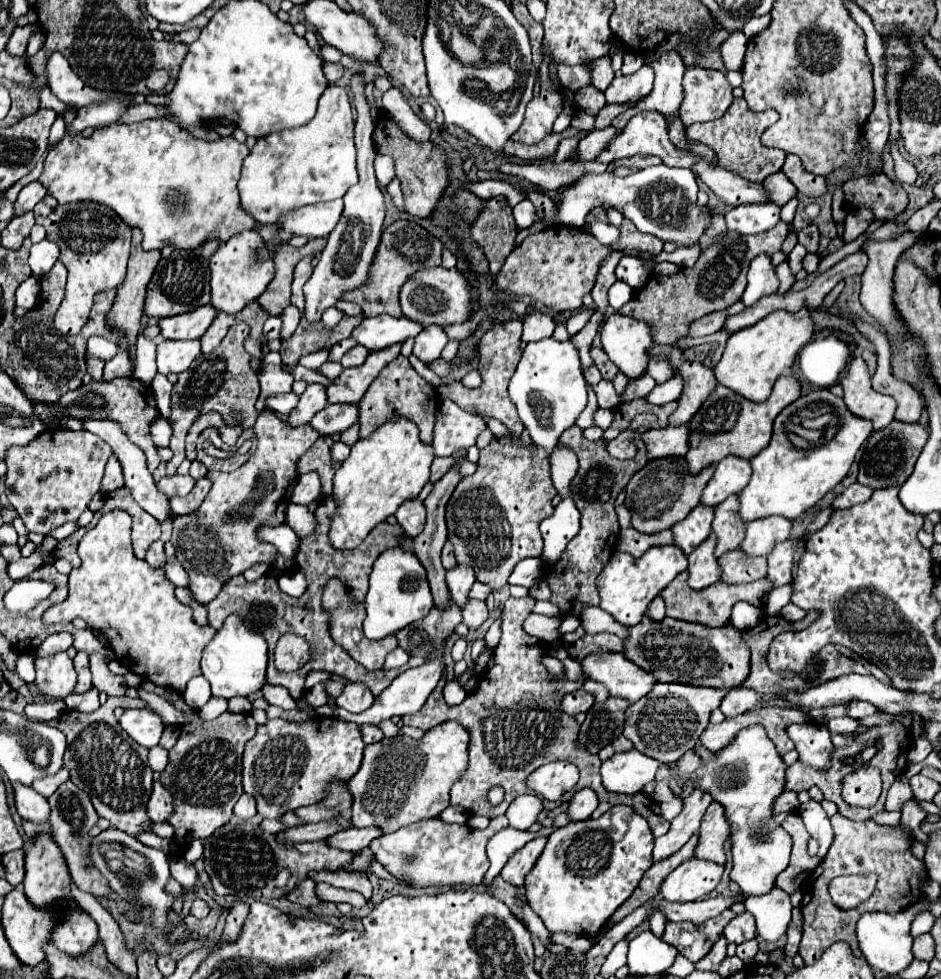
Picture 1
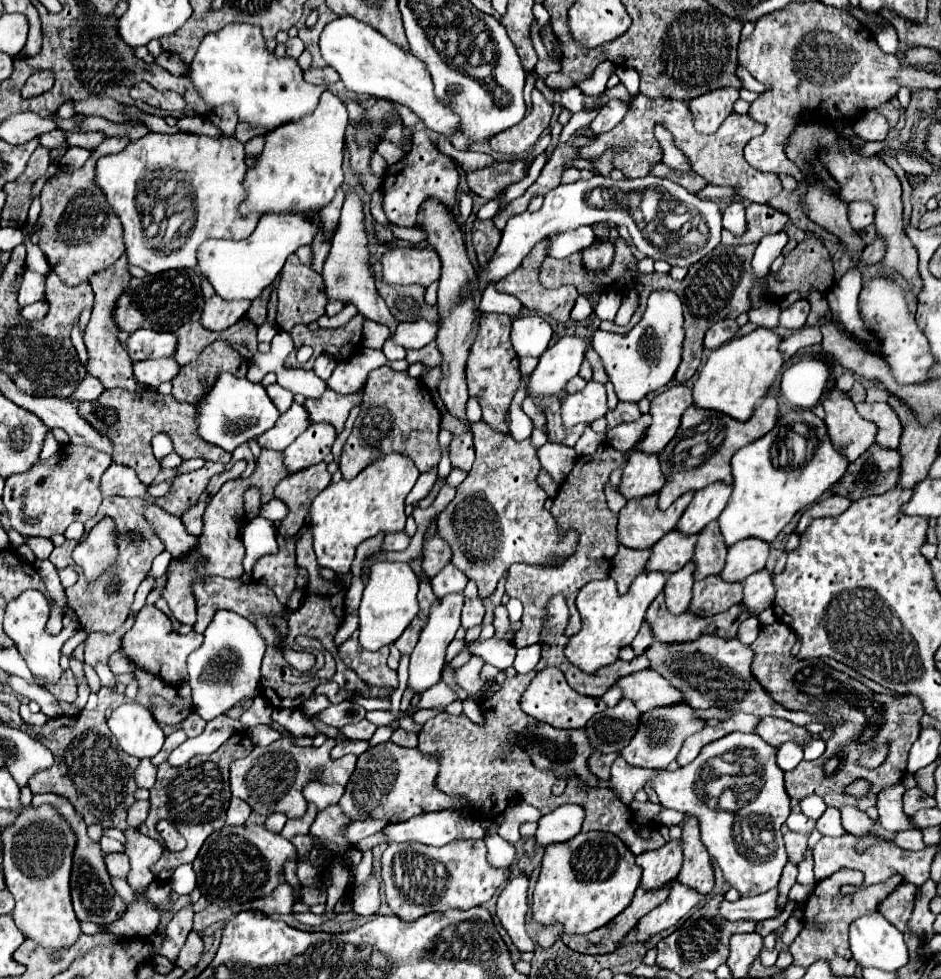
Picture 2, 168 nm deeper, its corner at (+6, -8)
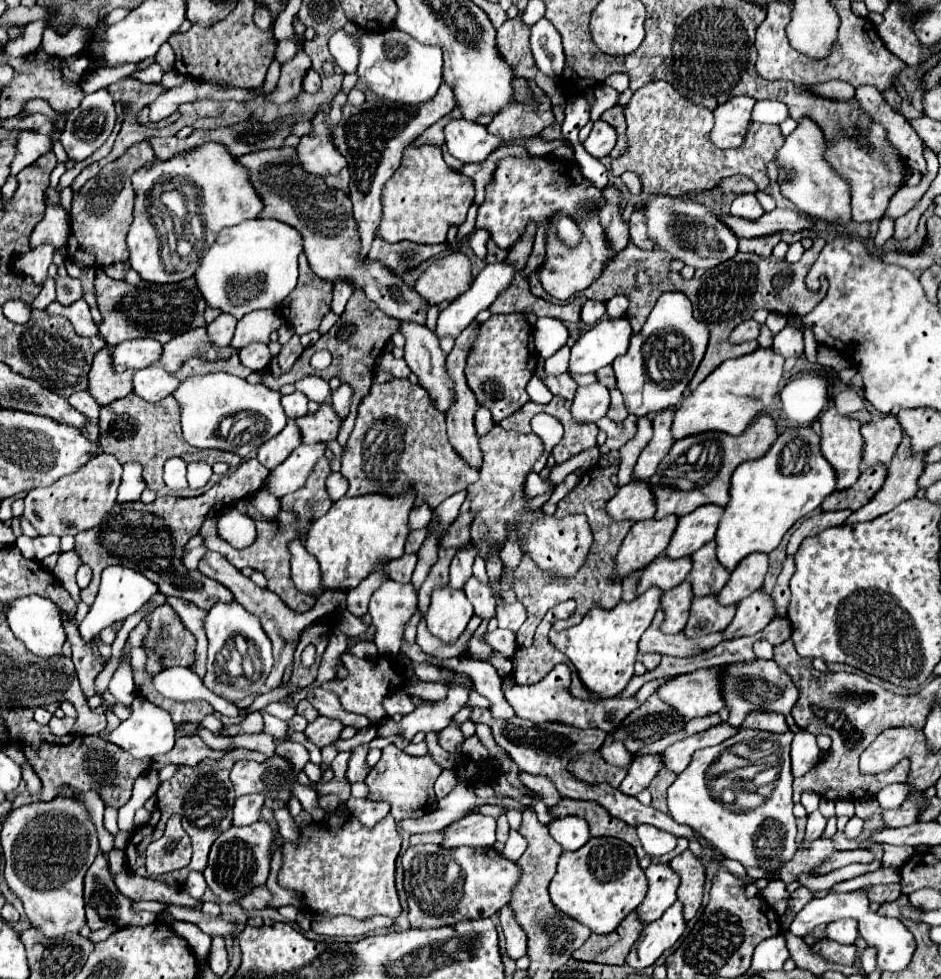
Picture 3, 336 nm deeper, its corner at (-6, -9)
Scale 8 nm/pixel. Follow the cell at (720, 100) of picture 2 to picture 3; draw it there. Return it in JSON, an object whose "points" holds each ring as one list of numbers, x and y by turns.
{"points":[[735,97,713,111,715,127,711,129,709,139,715,143,715,147,729,149,741,145,747,125,751,121,753,105,755,99,751,97]]}

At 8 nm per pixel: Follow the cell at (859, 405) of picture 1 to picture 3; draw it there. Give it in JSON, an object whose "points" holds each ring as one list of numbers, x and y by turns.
{"points":[[829,407,825,413,821,413,819,421,821,421,821,451,823,451,825,459,833,465,837,475,839,475,837,491,847,489,861,475,861,469,859,469,859,463,863,459,863,437,861,437,861,431,859,431,861,423,857,419,839,415,835,407]]}

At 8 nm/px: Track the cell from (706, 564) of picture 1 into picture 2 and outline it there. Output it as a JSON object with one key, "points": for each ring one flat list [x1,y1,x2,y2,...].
{"points":[[685,564,681,570,673,572,667,578,667,584,663,588,665,594,665,606,671,614,683,614,691,602,691,586,693,586,693,578,691,578,691,570,695,570,695,566]]}

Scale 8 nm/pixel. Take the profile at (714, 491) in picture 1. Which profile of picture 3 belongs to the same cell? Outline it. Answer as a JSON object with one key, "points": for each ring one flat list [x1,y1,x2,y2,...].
{"points":[[713,503,695,509,691,515,683,515,665,553,673,559,679,559,701,549,715,537,719,515,723,515,723,507,715,507]]}

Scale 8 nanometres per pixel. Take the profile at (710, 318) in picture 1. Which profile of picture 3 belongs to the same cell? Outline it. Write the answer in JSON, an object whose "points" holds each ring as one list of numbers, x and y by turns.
{"points":[[749,319,741,325,737,325,729,335,731,343,743,343,743,341,751,341,757,337,759,337,759,323,755,319]]}

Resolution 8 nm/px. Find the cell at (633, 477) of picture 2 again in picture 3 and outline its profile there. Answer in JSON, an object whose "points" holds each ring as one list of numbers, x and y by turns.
{"points":[[633,479,607,503,607,513,615,519,651,519,655,515,655,501,651,499,651,485,643,479]]}

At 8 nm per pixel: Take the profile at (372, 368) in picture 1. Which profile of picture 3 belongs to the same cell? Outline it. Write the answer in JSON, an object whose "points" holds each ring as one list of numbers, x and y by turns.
{"points":[[325,401,315,413,299,417,297,423,303,435,303,443,319,443,319,441,335,441,341,431,343,419,339,419,331,403]]}

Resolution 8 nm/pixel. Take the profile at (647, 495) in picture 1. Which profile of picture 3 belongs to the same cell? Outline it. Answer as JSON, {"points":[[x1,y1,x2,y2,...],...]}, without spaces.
{"points":[[677,515,633,523,615,559,619,577,625,577,631,571,643,569,655,557,659,557,667,549,667,543,675,533,677,523,679,523]]}

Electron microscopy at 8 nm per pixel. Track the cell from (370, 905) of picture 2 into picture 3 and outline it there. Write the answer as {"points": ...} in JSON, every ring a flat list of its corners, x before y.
{"points":[[387,815,373,829,363,827,357,819,345,821,337,829,327,829,315,823,301,833,297,847,283,845,283,867,279,885,303,893,311,911,321,915,351,915,355,919,369,919,373,915,397,917,401,913,395,889,395,859,401,849,395,819]]}

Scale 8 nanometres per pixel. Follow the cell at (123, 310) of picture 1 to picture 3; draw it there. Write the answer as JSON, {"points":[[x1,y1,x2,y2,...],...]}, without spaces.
{"points":[[105,345,93,359,93,365,89,371,89,391,99,405,107,405,133,391,131,387,133,373,135,371,117,373,111,367,111,347]]}

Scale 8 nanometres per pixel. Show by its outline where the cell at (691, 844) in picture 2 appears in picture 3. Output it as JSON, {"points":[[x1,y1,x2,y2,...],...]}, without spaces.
{"points":[[687,849,671,861,671,867,681,875,677,897,685,905,685,919,689,921,701,907,705,887,705,865]]}

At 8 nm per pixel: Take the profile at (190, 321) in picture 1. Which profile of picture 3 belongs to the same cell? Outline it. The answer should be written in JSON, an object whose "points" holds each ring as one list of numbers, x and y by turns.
{"points":[[131,339,123,341,113,349,115,371,123,369,143,369,161,359,163,345,155,339]]}

